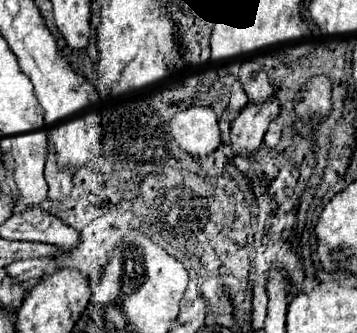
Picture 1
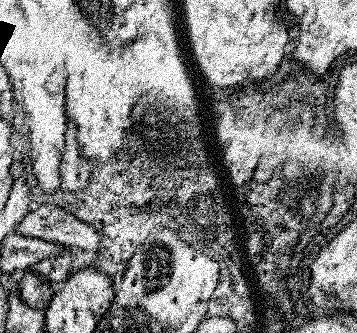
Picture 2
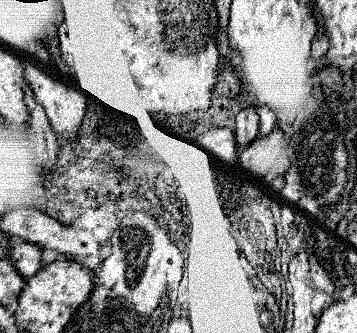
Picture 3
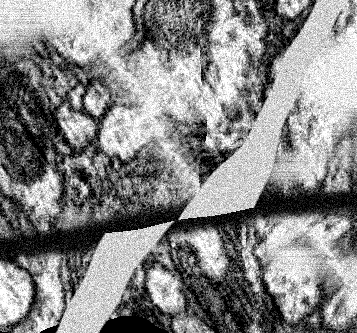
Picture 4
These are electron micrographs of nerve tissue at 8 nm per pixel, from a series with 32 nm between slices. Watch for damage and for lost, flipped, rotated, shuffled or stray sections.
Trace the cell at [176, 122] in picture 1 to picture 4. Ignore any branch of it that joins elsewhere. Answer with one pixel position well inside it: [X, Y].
[121, 131]

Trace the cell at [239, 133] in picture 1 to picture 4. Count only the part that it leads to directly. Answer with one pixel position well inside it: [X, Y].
[78, 130]

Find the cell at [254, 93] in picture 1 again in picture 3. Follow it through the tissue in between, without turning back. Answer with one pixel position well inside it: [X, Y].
[268, 119]

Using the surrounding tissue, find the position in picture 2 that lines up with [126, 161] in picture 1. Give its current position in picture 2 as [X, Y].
[158, 166]

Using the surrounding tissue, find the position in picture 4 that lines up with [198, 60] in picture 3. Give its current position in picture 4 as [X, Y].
[166, 55]

